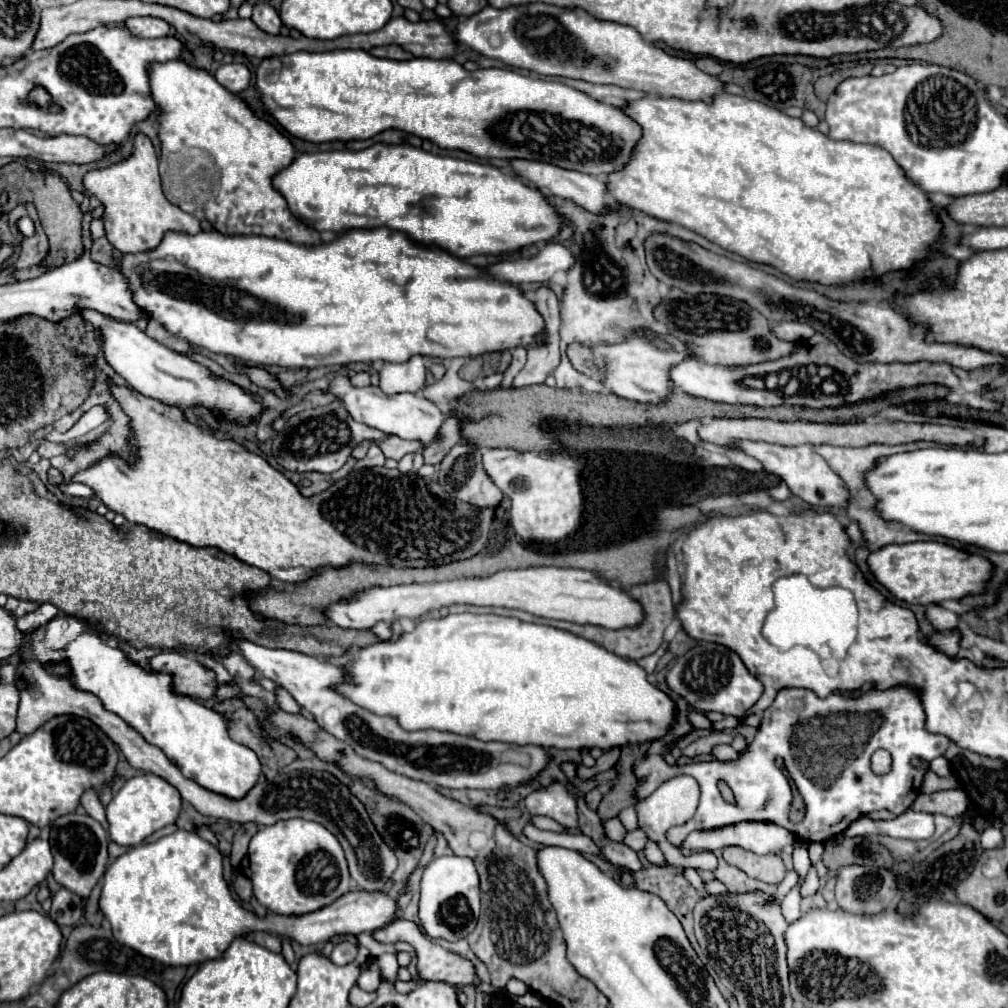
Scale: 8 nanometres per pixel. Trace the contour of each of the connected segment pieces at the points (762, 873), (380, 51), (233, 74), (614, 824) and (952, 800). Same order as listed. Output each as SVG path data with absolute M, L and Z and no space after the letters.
M728 846L724 848L724 860L766 884L778 884L786 876L786 866L778 854L758 856L740 846Z
M380 46L380 48L372 48L370 54L378 56L378 58L390 58L390 60L410 60L412 58L400 46Z
M226 64L220 66L214 74L214 78L232 94L238 94L242 90L246 90L248 82L250 82L250 72L246 66L242 64Z
M618 818L604 820L604 822L602 822L602 828L604 828L606 838L612 840L612 842L622 842L624 836L626 836L626 828L622 826L622 822L620 822Z
M946 790L946 792L934 792L934 794L920 792L912 804L912 810L958 818L960 814L964 814L966 806L968 806L968 798L962 790Z

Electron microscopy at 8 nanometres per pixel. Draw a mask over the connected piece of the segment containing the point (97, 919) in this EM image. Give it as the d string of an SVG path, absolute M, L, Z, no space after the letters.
M96 886L92 890L92 894L90 894L90 898L86 900L86 912L84 912L84 916L86 916L86 922L90 926L100 926L102 920L104 920L104 916L100 914L100 908L98 908L98 898L100 898L100 886Z

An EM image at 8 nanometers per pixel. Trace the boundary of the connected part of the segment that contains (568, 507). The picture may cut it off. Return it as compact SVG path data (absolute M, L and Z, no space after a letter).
M482 448L482 464L490 480L512 500L510 524L522 540L556 542L572 534L582 520L578 470L554 456L510 448Z

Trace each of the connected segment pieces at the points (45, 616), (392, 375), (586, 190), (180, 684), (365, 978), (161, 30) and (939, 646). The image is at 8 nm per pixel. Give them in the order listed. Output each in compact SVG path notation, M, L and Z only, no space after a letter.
M42 604L36 612L30 612L30 614L26 614L24 618L20 618L20 620L16 622L16 628L18 628L20 634L30 636L30 634L34 634L35 630L47 623L50 618L54 618L56 614L58 614L58 608L56 608L56 606L52 606L52 604Z
M412 356L402 364L382 362L378 376L380 376L380 388L386 394L416 392L418 388L424 386L424 376L426 376L424 356Z
M512 160L512 168L526 182L534 184L544 194L552 194L552 196L558 196L558 198L572 200L578 206L582 206L584 210L590 210L590 212L596 212L596 214L602 214L604 208L606 208L606 202L604 202L606 184L604 184L602 178L592 178L590 174L582 174L582 172L576 172L576 170L564 170L564 168L558 168L554 164L532 162L532 160Z
M158 652L150 658L152 672L166 672L172 676L172 692L198 698L210 698L216 688L214 674L198 664L194 658L178 652Z
M374 958L368 960L366 968L360 972L360 978L358 978L358 986L366 992L376 992L376 988L380 986L380 972L378 972L378 964Z
M130 18L126 26L138 38L162 38L170 34L170 24L162 18Z
M952 630L952 632L934 632L930 636L926 636L924 640L936 648L938 652L946 654L948 658L956 658L958 656L958 650L960 650L960 632L958 630Z

